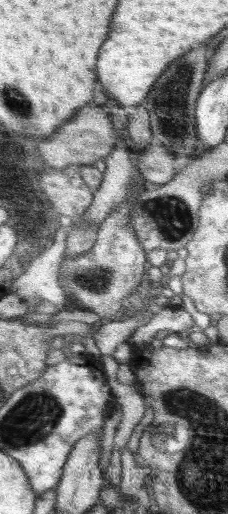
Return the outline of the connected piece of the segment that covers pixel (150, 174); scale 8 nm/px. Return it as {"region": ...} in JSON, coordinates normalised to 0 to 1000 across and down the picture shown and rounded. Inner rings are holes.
{"region":[[[684,280],[658,282],[588,311],[588,319],[654,362],[711,362],[746,354],[785,329],[763,321],[754,298]]]}

